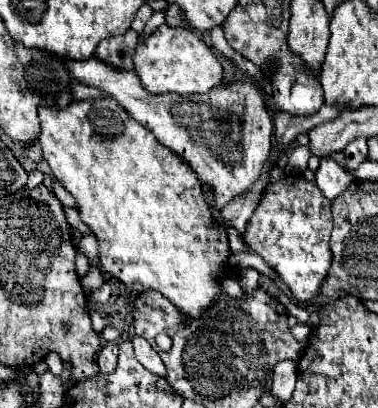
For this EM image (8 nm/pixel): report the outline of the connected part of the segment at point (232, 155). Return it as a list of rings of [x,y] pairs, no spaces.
[[[96,56],[88,58],[88,60],[64,60],[64,64],[72,78],[76,78],[78,82],[82,82],[86,86],[94,86],[94,88],[102,90],[104,94],[108,94],[110,98],[114,98],[136,122],[150,128],[160,144],[164,144],[166,148],[170,148],[172,152],[182,156],[192,166],[192,170],[198,174],[198,178],[212,188],[212,202],[210,202],[212,208],[222,210],[236,196],[248,194],[250,188],[258,182],[262,168],[272,150],[270,140],[272,140],[274,126],[272,126],[270,114],[264,106],[264,96],[256,84],[240,80],[240,82],[232,82],[232,84],[220,84],[206,94],[192,94],[192,96],[150,94],[140,86],[140,80],[134,70],[114,68],[112,64],[106,64],[106,62],[98,60]]]

